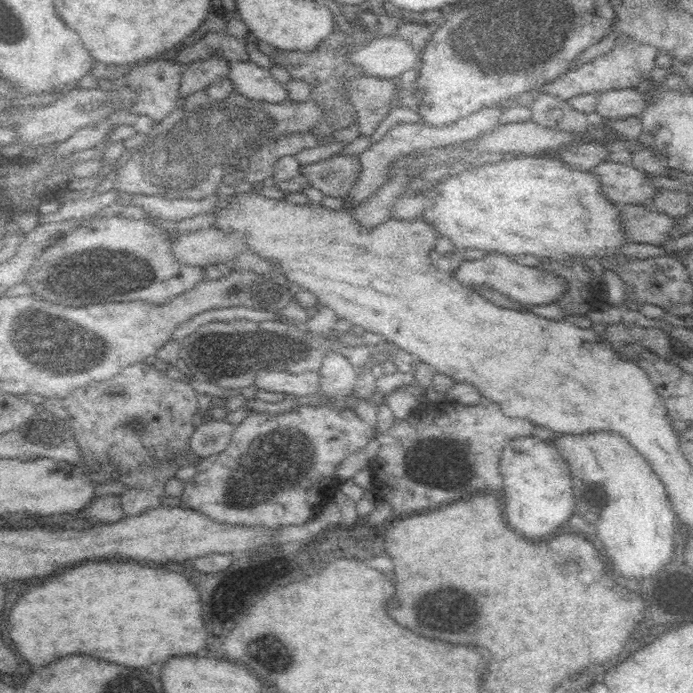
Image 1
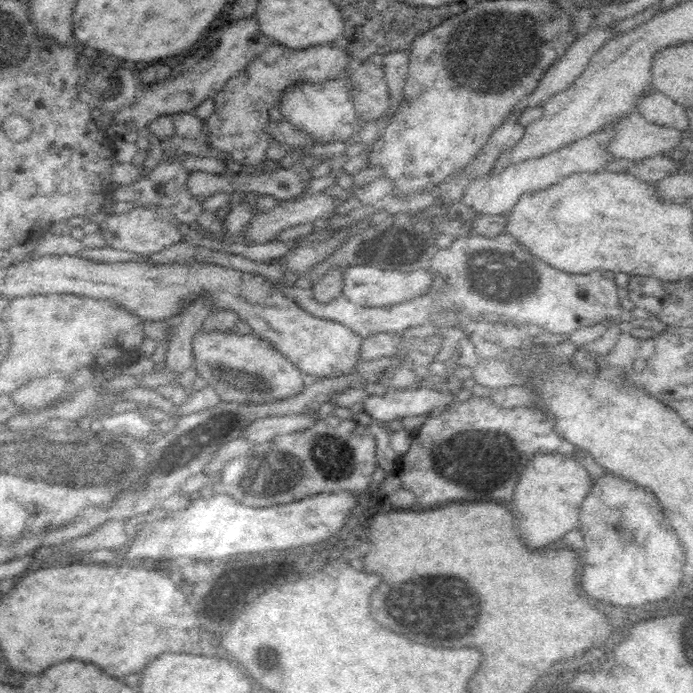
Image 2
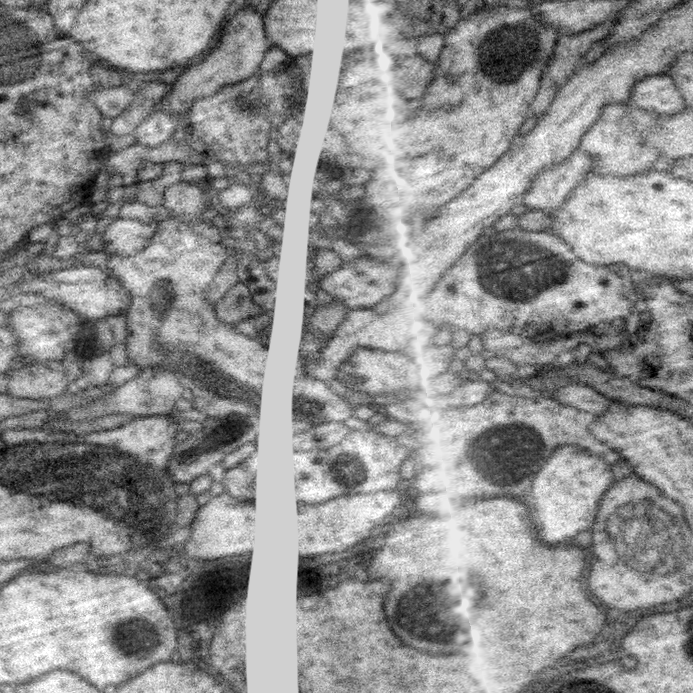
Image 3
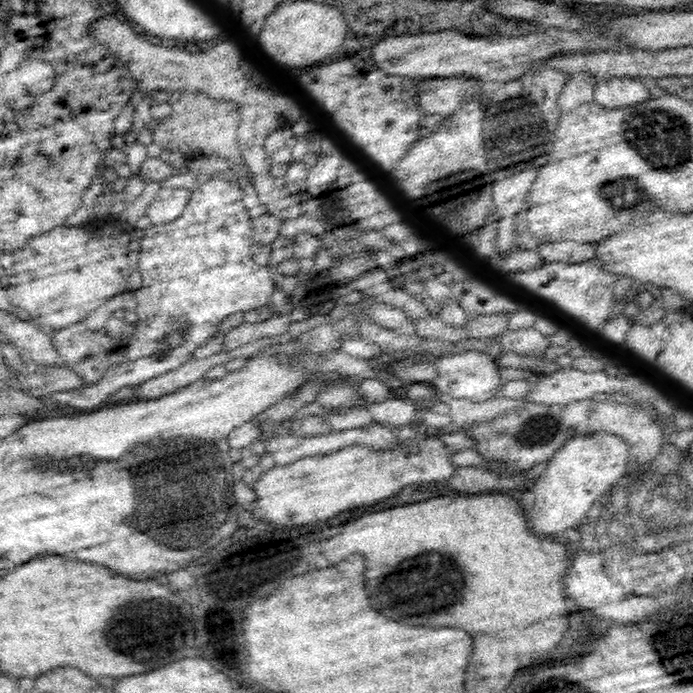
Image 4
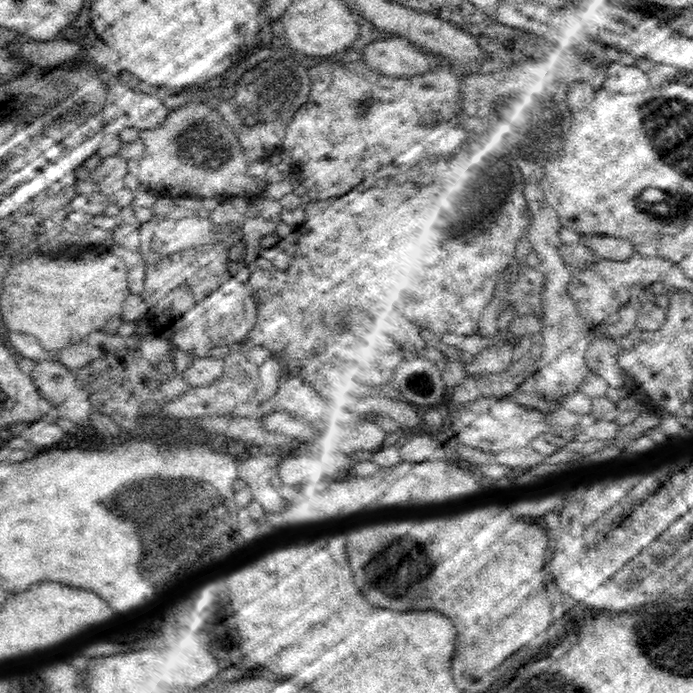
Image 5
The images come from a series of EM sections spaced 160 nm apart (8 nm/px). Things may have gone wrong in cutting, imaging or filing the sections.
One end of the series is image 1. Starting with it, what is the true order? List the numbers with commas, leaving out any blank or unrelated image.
1, 2, 3, 4, 5

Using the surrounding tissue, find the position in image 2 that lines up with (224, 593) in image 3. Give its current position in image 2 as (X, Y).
(245, 587)

